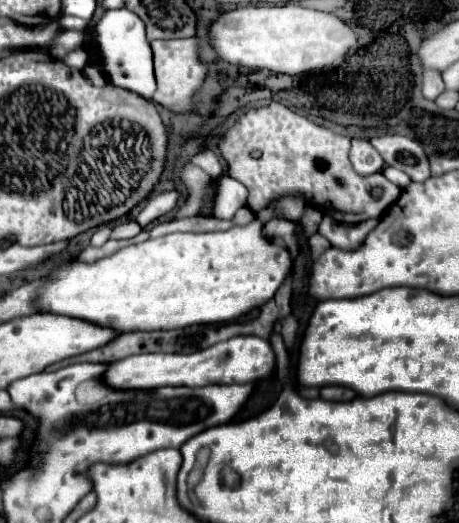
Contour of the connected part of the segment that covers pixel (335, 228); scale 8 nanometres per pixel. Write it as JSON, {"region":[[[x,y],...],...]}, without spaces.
{"region":[[[324,215],[322,223],[320,223],[320,233],[338,249],[344,249],[344,251],[354,251],[358,249],[366,235],[380,223],[380,219],[368,219],[364,223],[358,223],[358,225],[348,225],[348,223],[340,223],[336,219],[332,219],[330,215]]]}

